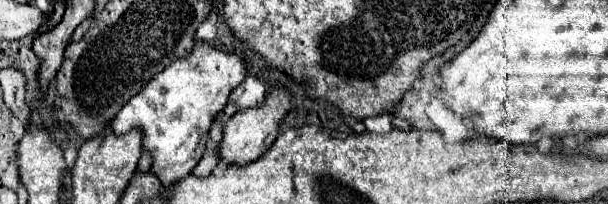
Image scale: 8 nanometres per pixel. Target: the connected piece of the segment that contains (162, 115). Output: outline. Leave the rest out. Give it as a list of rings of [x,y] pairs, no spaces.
[[[197,41],[189,57],[177,59],[173,65],[169,65],[169,69],[153,77],[149,85],[145,85],[135,97],[131,97],[127,105],[123,105],[123,109],[117,113],[117,117],[111,123],[113,133],[123,135],[123,133],[129,133],[131,129],[139,129],[143,133],[143,149],[149,151],[153,159],[151,171],[161,179],[163,187],[171,187],[175,181],[181,181],[183,177],[187,177],[191,169],[199,163],[205,151],[213,117],[225,109],[229,93],[243,81],[245,81],[245,65],[237,55],[221,53],[219,49],[203,41]]]

